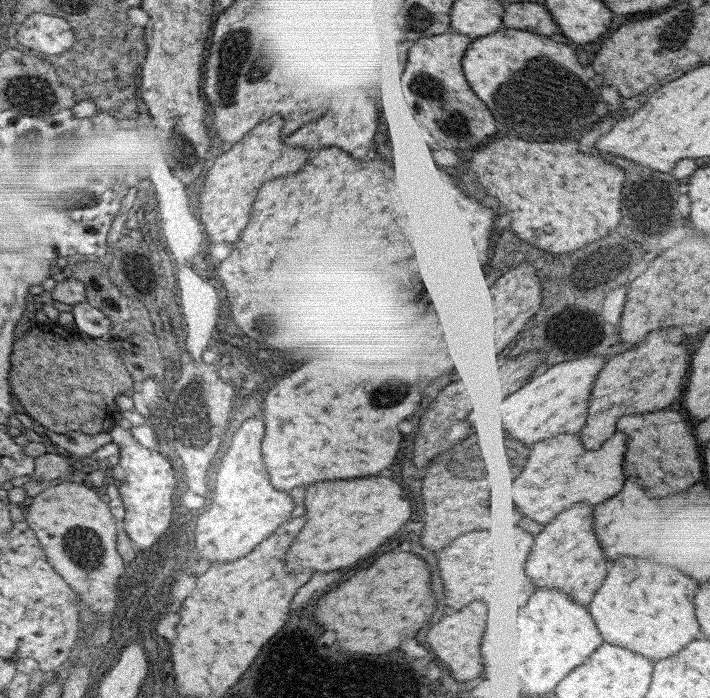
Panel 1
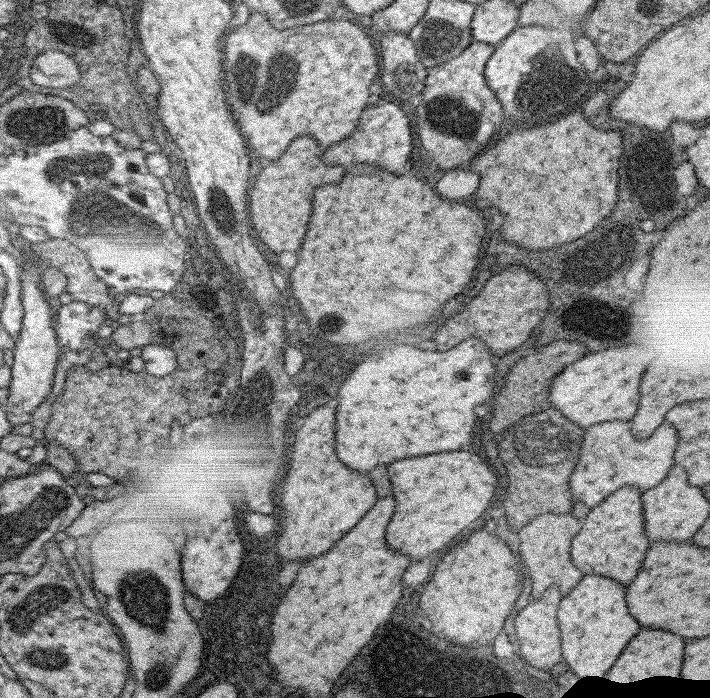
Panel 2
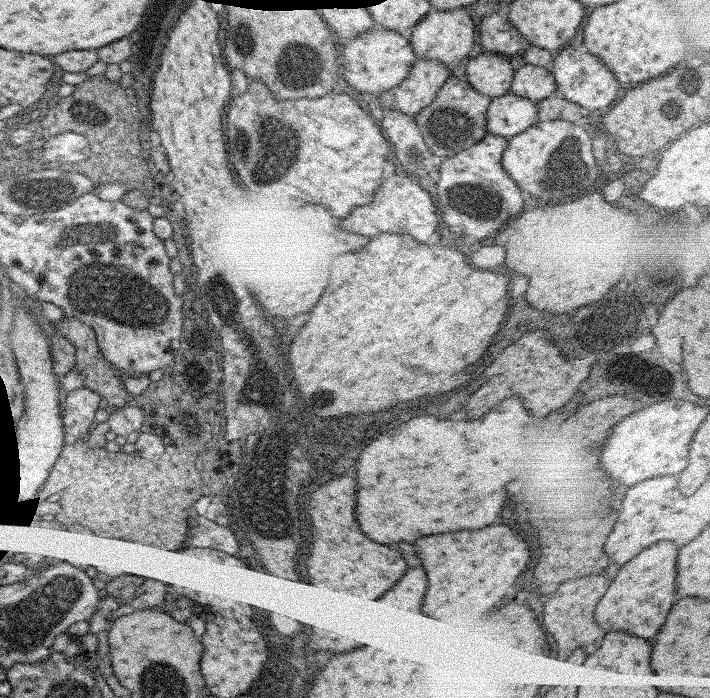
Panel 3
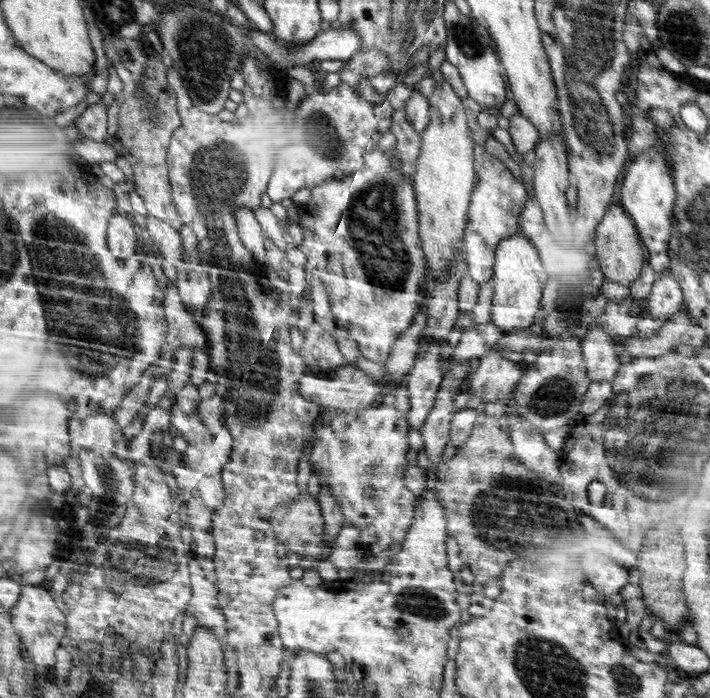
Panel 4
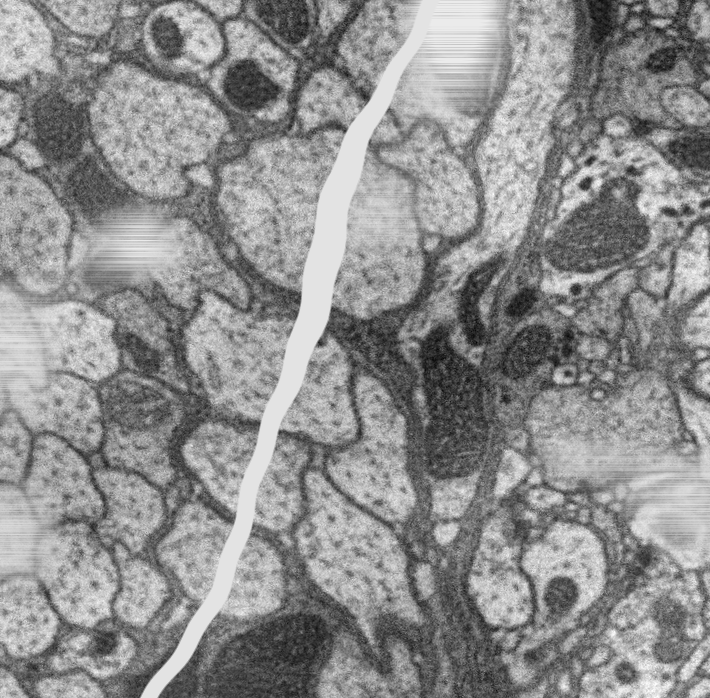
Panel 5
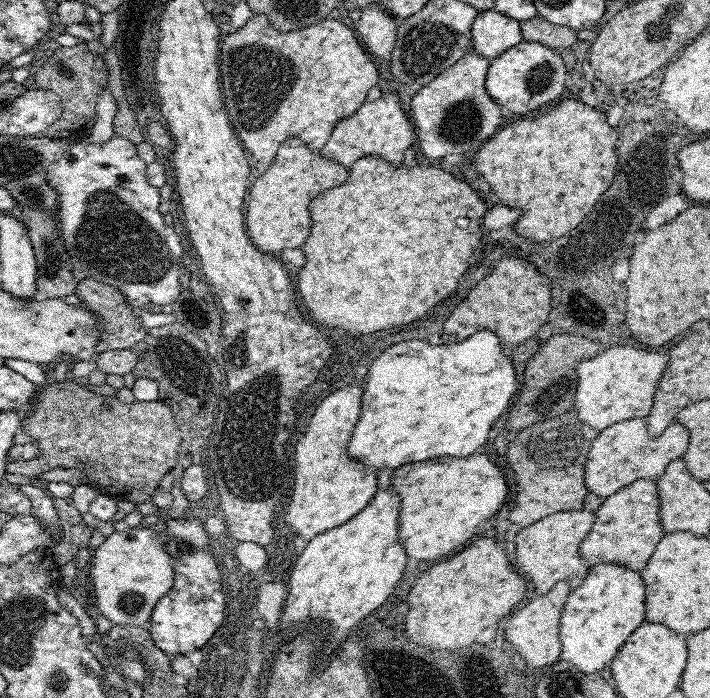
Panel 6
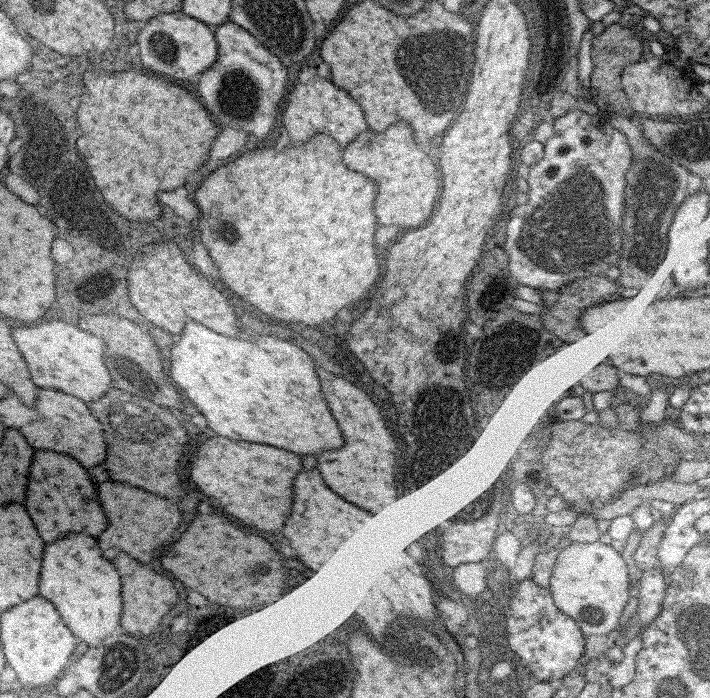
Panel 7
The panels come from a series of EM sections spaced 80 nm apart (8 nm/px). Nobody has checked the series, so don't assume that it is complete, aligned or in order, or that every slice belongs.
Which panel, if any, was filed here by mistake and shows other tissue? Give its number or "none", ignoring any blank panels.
4

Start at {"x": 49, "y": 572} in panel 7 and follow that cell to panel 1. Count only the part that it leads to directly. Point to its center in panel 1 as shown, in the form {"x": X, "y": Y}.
{"x": 554, "y": 632}

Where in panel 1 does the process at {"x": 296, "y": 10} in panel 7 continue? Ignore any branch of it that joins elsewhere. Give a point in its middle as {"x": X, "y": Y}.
{"x": 426, "y": 9}

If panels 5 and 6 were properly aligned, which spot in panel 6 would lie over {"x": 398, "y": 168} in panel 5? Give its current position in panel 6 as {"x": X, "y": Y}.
{"x": 321, "y": 192}

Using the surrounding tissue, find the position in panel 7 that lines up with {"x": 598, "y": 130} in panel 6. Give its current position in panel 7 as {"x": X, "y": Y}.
{"x": 102, "y": 108}

